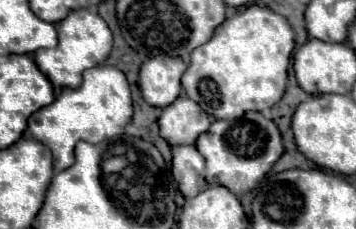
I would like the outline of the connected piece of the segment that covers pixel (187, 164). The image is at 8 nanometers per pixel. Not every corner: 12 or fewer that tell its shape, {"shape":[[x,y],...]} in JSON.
{"shape":[[195,145],[173,147],[173,177],[185,199],[201,193],[205,159]]}

